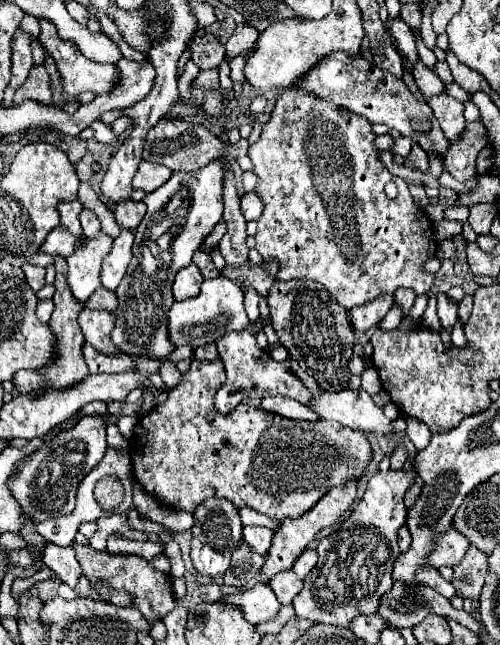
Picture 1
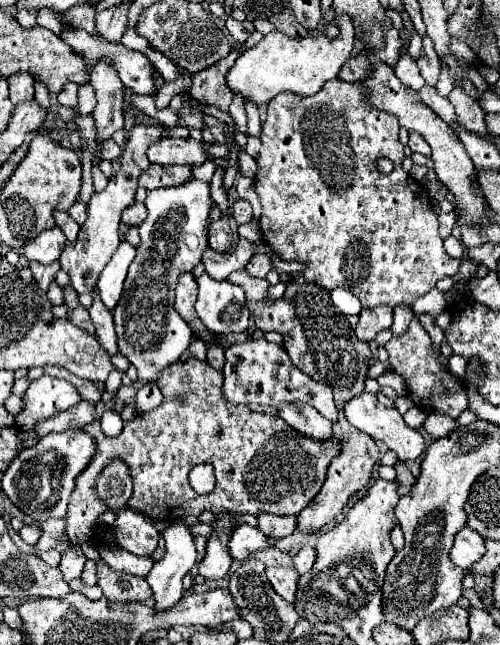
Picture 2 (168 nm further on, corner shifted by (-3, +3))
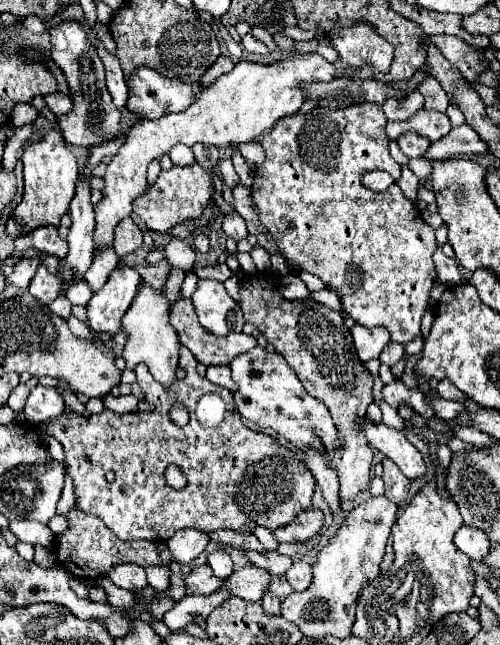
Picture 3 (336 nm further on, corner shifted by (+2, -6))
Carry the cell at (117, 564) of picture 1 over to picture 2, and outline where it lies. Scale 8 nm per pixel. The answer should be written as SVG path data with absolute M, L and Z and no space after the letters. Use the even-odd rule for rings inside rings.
M24 526L24 528L18 532L18 536L20 536L26 544L36 546L36 542L38 542L40 536L42 536L42 528L40 528L40 526Z

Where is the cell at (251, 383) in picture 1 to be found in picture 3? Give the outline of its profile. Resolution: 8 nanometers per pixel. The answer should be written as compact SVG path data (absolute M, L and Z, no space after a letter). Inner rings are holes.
M257 345L251 351L235 357L229 367L233 371L233 381L239 387L233 397L241 417L261 427L273 429L277 435L281 435L301 451L313 449L321 453L327 467L333 469L333 455L343 447L339 431L333 425L329 409L323 405L323 401L311 397L305 391L305 387L297 379L295 371L287 365L283 355Z

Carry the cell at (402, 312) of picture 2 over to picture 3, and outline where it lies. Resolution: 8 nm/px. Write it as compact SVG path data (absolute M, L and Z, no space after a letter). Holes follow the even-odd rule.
M389 343L389 345L385 347L385 351L381 353L379 361L385 363L387 367L393 367L401 357L403 357L403 345L393 345L393 343Z

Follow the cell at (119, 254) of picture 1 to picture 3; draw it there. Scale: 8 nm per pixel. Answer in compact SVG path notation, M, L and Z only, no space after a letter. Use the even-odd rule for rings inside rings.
M117 267L105 287L87 303L87 325L91 331L105 335L123 331L121 319L131 307L141 281L141 275L133 267Z

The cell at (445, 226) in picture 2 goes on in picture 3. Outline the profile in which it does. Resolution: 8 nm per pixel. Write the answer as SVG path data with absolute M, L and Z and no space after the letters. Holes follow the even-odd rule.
M437 247L433 259L435 259L435 267L437 267L437 281L441 281L445 285L461 285L461 283L465 283L465 277L461 275L457 261L445 257L441 247Z

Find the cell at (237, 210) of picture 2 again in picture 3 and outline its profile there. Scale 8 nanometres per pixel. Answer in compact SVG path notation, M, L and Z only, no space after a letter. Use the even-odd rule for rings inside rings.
M231 213L231 215L223 217L223 231L227 233L227 237L231 237L235 241L247 237L247 227L239 213Z

